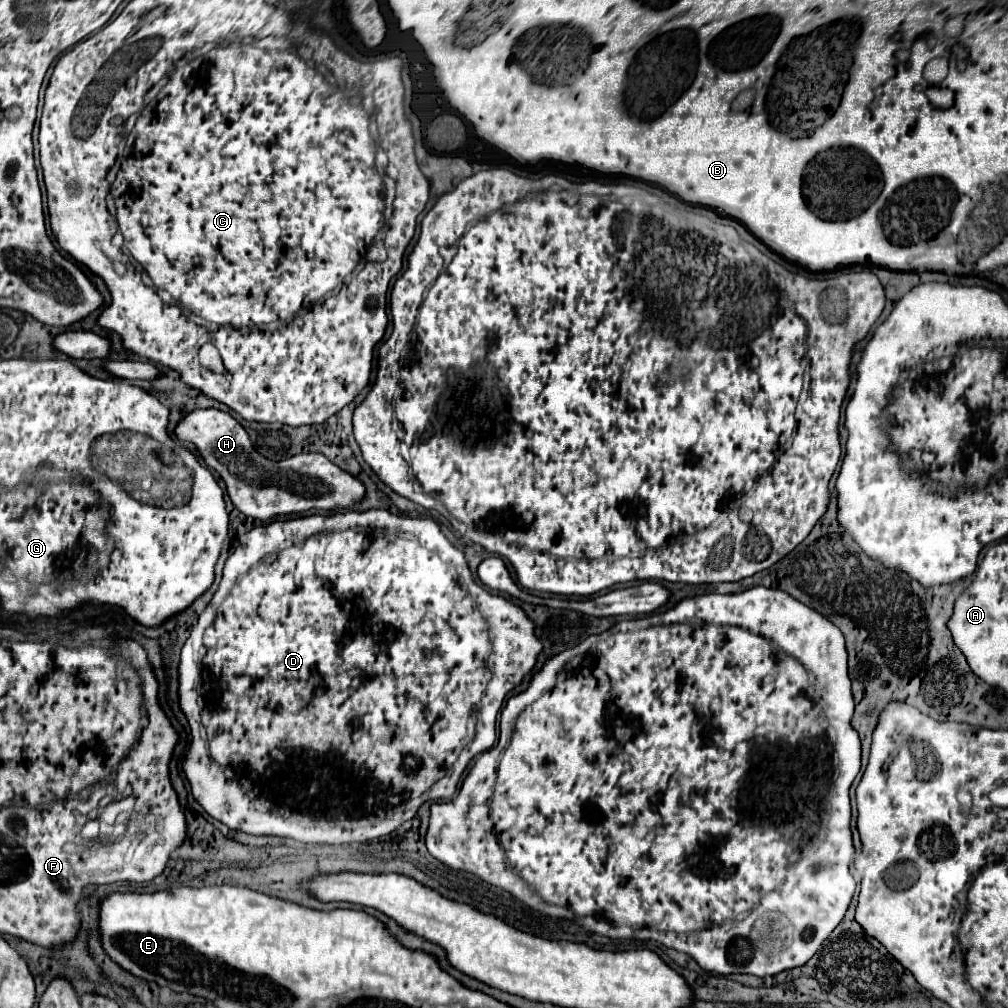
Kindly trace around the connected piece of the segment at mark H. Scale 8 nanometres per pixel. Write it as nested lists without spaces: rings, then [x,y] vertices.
[[[196,409],[196,411],[188,413],[178,423],[176,435],[182,441],[194,443],[196,449],[200,451],[200,455],[204,457],[206,465],[210,469],[216,469],[216,473],[226,483],[226,489],[228,489],[228,495],[230,495],[234,507],[238,511],[242,511],[246,517],[252,517],[252,519],[258,519],[258,521],[268,521],[276,515],[302,513],[302,511],[308,511],[308,509],[330,511],[330,509],[336,509],[336,507],[348,507],[348,505],[360,501],[364,497],[364,491],[366,491],[364,485],[356,477],[338,469],[322,453],[300,453],[300,455],[294,455],[294,457],[288,457],[288,459],[282,459],[282,461],[270,461],[270,459],[262,457],[254,449],[246,429],[230,413],[220,411],[220,409]]]

